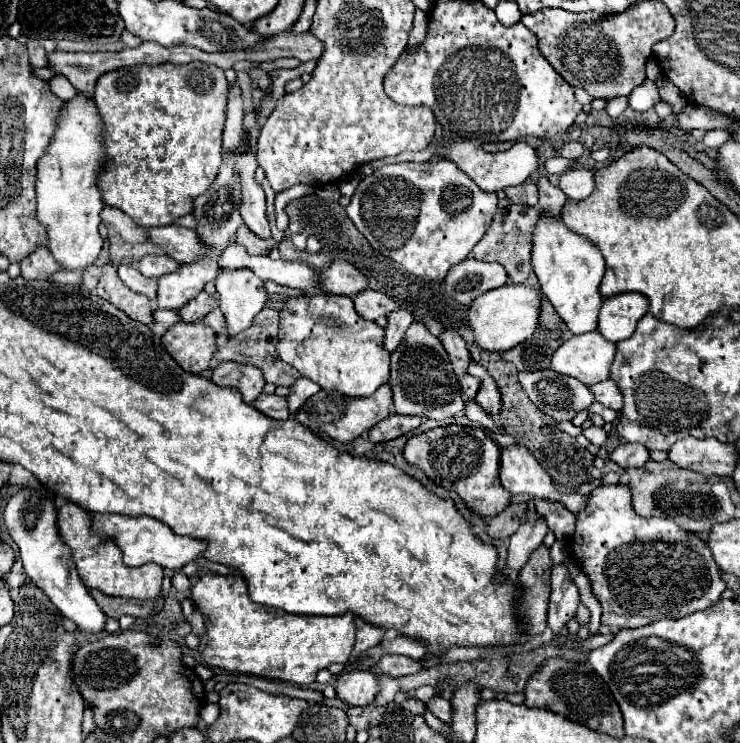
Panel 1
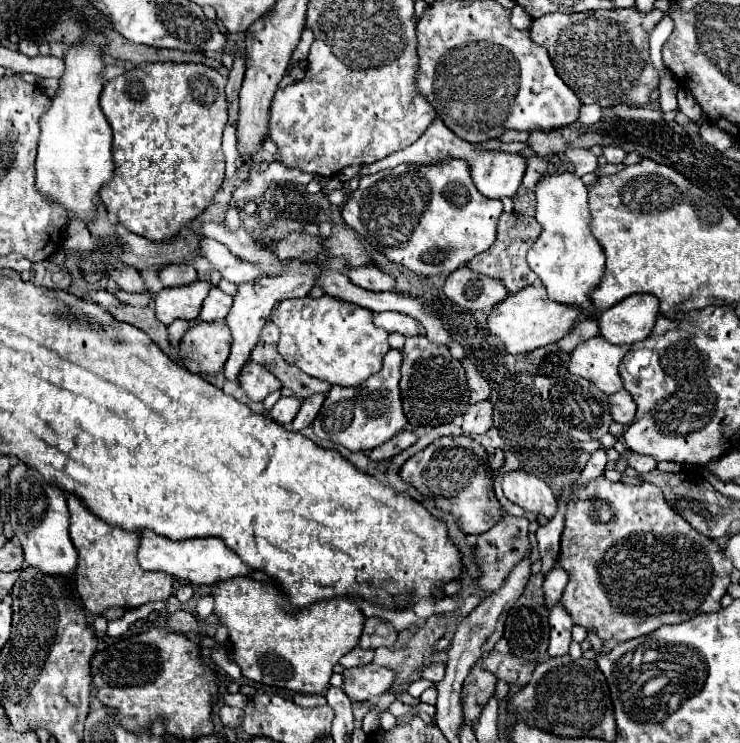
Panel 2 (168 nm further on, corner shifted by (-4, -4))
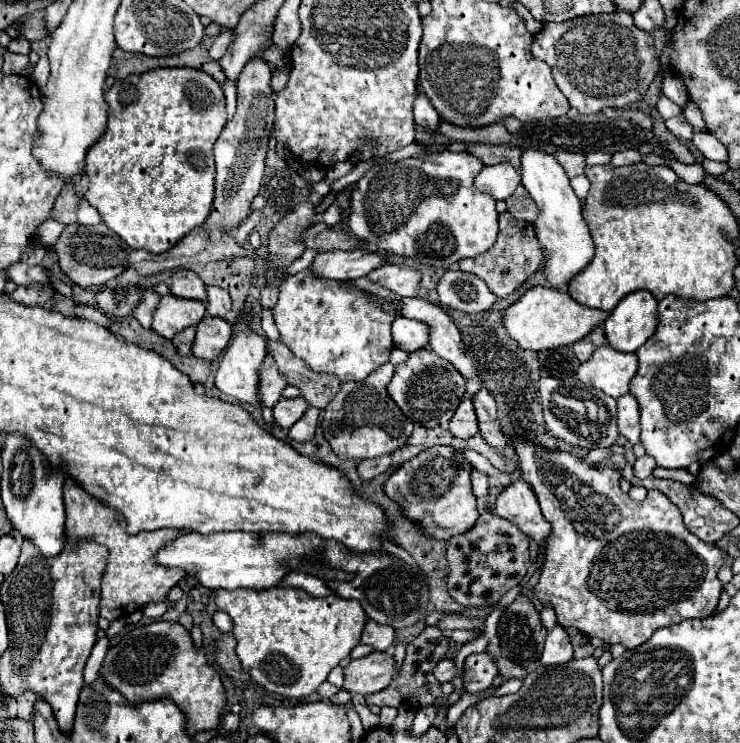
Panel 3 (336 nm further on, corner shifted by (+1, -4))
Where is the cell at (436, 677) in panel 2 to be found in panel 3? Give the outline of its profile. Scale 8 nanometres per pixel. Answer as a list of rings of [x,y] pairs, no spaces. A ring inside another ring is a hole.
[[[441,660],[439,664],[437,664],[437,668],[435,668],[435,678],[443,684],[443,682],[451,682],[455,676],[457,676],[457,666],[455,666],[455,662],[453,660]]]

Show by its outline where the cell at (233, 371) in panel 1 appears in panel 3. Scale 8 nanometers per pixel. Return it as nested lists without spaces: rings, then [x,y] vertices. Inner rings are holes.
[[[267,356],[263,362],[263,368],[261,368],[261,384],[259,384],[261,402],[265,406],[273,408],[277,404],[277,400],[281,398],[281,392],[285,386],[287,386],[285,376],[279,374],[275,360],[271,356]]]

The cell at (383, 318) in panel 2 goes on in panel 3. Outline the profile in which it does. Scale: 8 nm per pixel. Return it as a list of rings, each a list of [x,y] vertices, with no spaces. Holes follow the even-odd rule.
[[[397,316],[393,322],[393,342],[405,352],[421,350],[429,344],[429,326],[405,316]]]

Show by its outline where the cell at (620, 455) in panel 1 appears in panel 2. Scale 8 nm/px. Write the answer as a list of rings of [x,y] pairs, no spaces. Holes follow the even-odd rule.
[[[628,452],[626,454],[626,458],[628,458],[628,466],[632,466],[636,472],[650,472],[650,470],[654,470],[656,468],[656,460],[654,460],[654,456],[648,456],[648,454],[640,454],[640,452]]]

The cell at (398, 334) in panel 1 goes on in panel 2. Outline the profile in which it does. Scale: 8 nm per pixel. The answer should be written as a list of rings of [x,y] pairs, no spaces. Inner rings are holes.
[[[392,348],[384,356],[384,366],[378,374],[370,376],[366,384],[358,388],[342,388],[332,386],[326,394],[326,400],[312,422],[312,430],[322,440],[332,440],[334,444],[342,444],[344,448],[358,452],[358,450],[370,450],[400,432],[406,426],[406,416],[402,412],[402,400],[400,400],[400,364],[402,364],[402,350]],[[372,408],[372,414],[366,410]]]

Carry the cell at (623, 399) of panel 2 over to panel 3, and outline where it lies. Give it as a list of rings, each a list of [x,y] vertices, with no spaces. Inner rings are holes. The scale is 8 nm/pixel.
[[[625,394],[619,400],[619,410],[617,410],[617,426],[621,436],[625,436],[631,444],[639,442],[639,404],[633,394]]]

